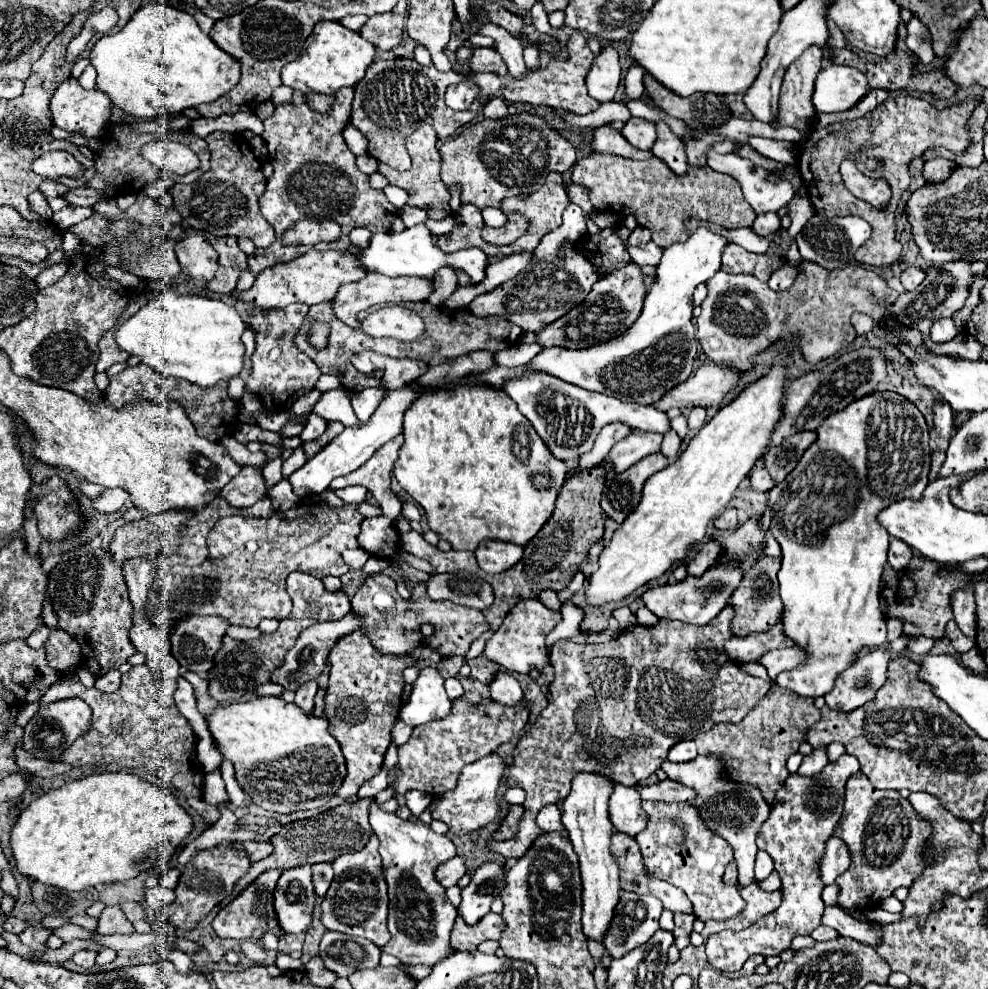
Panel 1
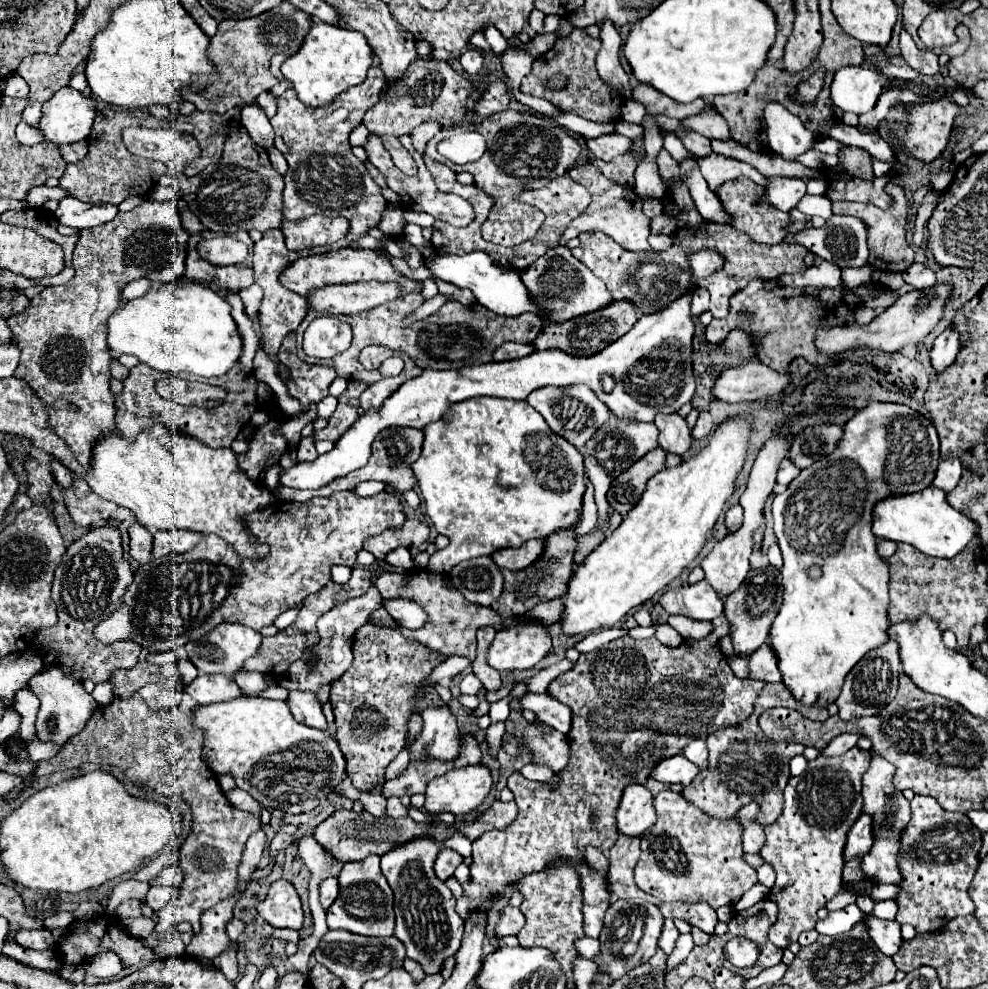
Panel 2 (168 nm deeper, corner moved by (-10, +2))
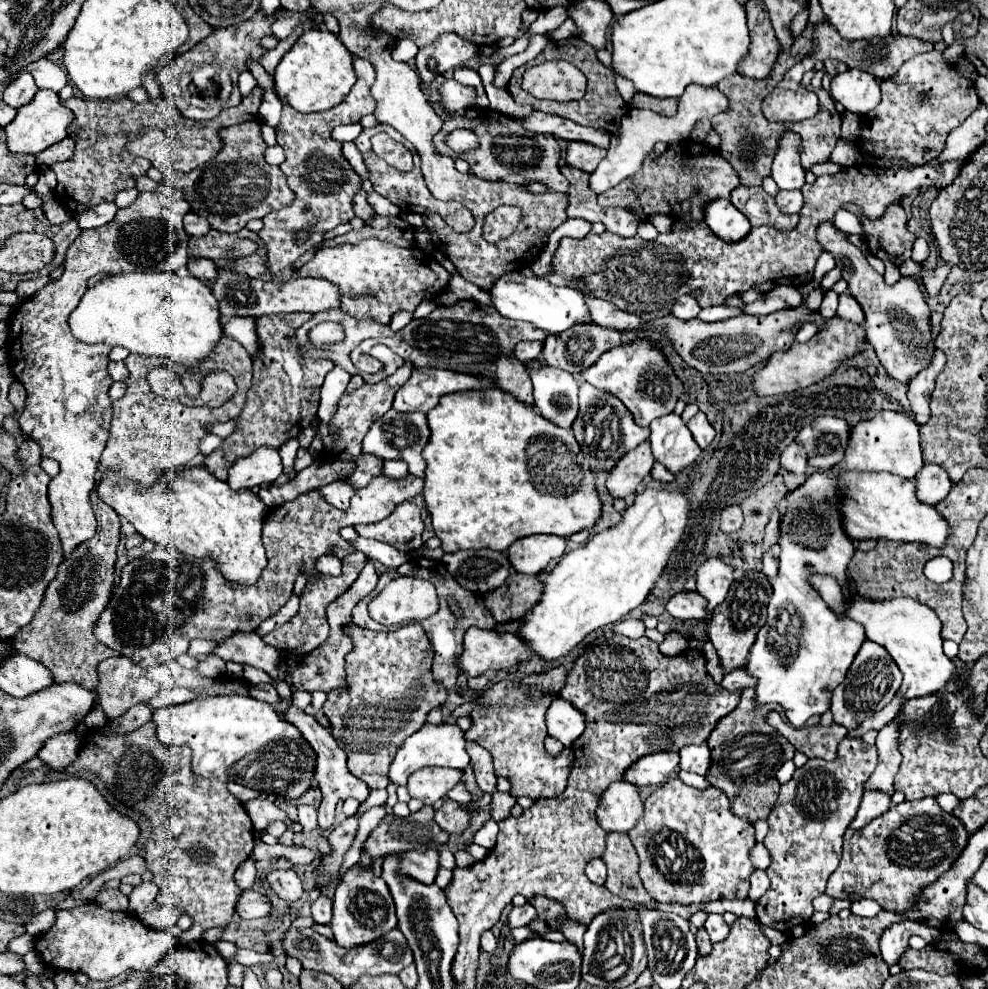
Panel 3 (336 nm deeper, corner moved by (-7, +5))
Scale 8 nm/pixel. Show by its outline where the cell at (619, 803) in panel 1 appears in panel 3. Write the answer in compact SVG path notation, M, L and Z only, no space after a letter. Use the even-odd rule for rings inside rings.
M627 781L611 783L611 787L607 787L607 791L601 795L595 815L597 815L597 823L607 833L629 831L643 815L639 789Z

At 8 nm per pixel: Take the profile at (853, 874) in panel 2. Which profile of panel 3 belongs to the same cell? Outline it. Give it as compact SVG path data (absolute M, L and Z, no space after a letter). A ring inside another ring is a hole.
M925 797L919 801L903 801L901 805L891 805L887 813L873 819L867 827L861 831L847 829L845 831L845 843L843 843L843 857L835 873L831 873L825 893L835 899L873 899L883 909L891 911L905 911L913 907L915 895L927 887L927 883L933 883L939 875L943 875L951 863L961 855L963 847L967 845L969 833L965 831L963 823L955 819L955 815L945 813L933 797Z

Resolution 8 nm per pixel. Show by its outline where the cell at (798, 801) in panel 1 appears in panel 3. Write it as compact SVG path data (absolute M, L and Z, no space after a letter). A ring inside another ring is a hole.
M845 737L839 743L837 759L835 761L823 761L823 759L809 759L805 767L797 769L793 779L785 785L781 785L779 797L769 813L769 833L763 841L763 845L771 853L771 865L767 867L767 875L771 879L769 891L763 895L763 899L757 903L757 919L763 925L775 927L779 931L789 931L795 925L805 925L809 917L813 915L811 901L825 891L829 875L837 869L841 861L841 845L843 845L843 833L851 825L851 821L857 815L861 797L863 797L863 785L871 777L871 773L877 767L877 747L867 745L863 739L851 739Z

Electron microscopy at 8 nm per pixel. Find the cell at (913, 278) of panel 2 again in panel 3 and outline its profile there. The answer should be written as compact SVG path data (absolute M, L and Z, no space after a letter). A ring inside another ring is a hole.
M907 259L907 261L899 267L899 271L901 271L901 275L911 275L911 277L917 277L917 275L919 275L919 279L921 279L921 283L925 285L929 297L935 297L935 295L941 291L943 283L945 283L945 279L947 279L947 275L949 275L949 271L951 271L951 267L949 267L949 265L941 265L941 267L935 267L935 269L911 267L911 259Z

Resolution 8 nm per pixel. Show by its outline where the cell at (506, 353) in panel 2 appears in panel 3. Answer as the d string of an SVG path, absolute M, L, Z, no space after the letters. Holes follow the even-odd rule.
M523 341L515 347L515 355L517 359L521 359L523 363L533 363L539 359L543 351L543 343L541 341Z

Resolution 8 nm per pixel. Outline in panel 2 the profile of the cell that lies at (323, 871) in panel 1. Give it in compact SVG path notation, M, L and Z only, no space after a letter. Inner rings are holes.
M330 876L330 878L326 878L326 880L322 880L320 882L320 904L322 904L322 908L326 910L326 908L330 908L330 904L336 900L336 896L338 896L338 878L334 878L334 876Z

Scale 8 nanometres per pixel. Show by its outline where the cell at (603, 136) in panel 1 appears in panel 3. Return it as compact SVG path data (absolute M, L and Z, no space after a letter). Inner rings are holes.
M571 141L567 145L567 155L565 155L565 161L567 165L571 167L577 167L581 171L593 171L599 161L605 157L605 149L599 149L595 145L589 145L589 143L577 143L577 141Z

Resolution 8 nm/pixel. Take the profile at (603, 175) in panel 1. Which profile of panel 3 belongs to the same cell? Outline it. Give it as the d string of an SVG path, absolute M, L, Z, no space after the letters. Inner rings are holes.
M735 187L731 191L731 203L751 221L753 227L769 225L779 231L791 231L799 215L785 215L775 205L775 199L765 193L763 187Z

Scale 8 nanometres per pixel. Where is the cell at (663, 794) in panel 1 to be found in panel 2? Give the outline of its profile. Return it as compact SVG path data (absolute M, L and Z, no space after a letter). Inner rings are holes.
M782 682L764 686L764 690L760 692L760 696L754 702L754 714L746 722L734 728L720 730L716 734L710 734L710 738L706 738L706 744L710 748L710 766L702 770L694 778L694 782L682 790L682 796L690 804L700 806L700 810L704 810L706 814L714 818L734 818L736 812L744 804L758 802L762 808L758 822L764 826L776 822L776 818L782 814L784 788L790 780L788 764L796 754L802 754L806 746L796 744L796 742L774 742L766 738L766 734L758 726L758 718L762 712L770 708L786 706L786 702L788 702L788 708L800 710L810 720L826 720L830 716L824 706L806 706L804 702L796 702L794 694L790 694L790 690L782 686Z

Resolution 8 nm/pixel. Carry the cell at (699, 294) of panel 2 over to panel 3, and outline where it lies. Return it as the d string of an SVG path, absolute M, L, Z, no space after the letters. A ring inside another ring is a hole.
M683 295L683 297L679 297L679 299L675 301L673 309L671 309L671 313L673 313L675 317L683 319L683 321L695 319L695 317L699 315L699 311L701 311L701 307L695 303L695 297L691 297L691 295Z

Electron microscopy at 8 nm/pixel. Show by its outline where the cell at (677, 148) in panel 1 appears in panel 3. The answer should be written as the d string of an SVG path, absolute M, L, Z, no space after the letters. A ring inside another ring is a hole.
M717 199L705 205L705 223L725 243L737 243L751 231L749 219L727 199Z

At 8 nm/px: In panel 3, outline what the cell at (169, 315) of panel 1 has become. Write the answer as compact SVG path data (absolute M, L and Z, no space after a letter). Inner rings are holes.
M155 271L155 273L115 273L107 275L97 281L95 287L87 289L81 297L79 305L69 315L71 333L83 343L107 343L111 347L121 345L127 347L131 353L165 357L173 363L181 365L197 365L203 361L217 341L223 337L221 323L219 323L219 307L217 299L211 295L211 289L191 275L179 277L171 271Z

